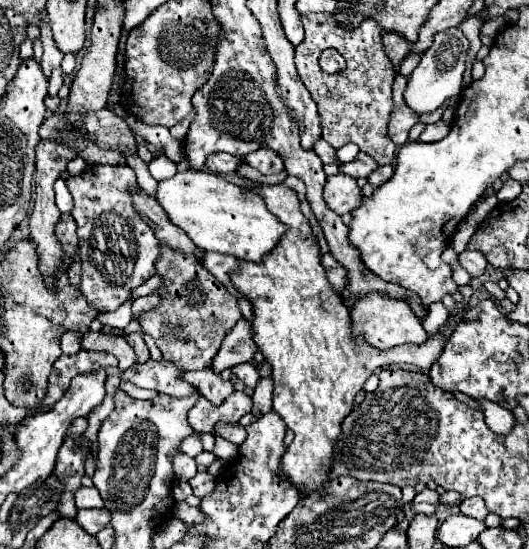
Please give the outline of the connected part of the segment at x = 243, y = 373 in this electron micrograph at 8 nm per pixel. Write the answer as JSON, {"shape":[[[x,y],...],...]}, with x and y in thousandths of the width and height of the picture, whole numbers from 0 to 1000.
{"shape":[[[452,663],[452,667],[444,667],[440,674],[437,674],[452,692],[459,692],[467,703],[482,703],[486,696],[490,696],[490,678],[486,678],[486,670],[482,670],[482,663]]]}

